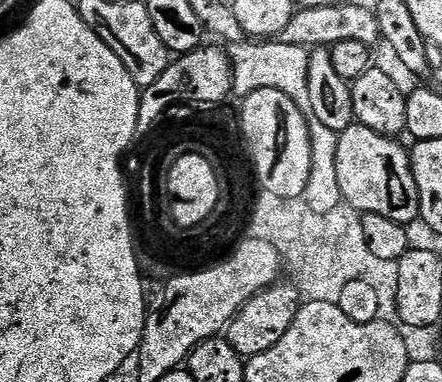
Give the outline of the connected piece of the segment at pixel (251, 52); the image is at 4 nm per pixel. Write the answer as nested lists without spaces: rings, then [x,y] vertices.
[[[245,38],[231,43],[228,48],[233,72],[233,95],[238,98],[251,96],[256,90],[275,88],[280,94],[288,94],[301,112],[309,114],[312,98],[308,94],[310,52],[300,45],[286,45],[279,42],[257,42]]]

